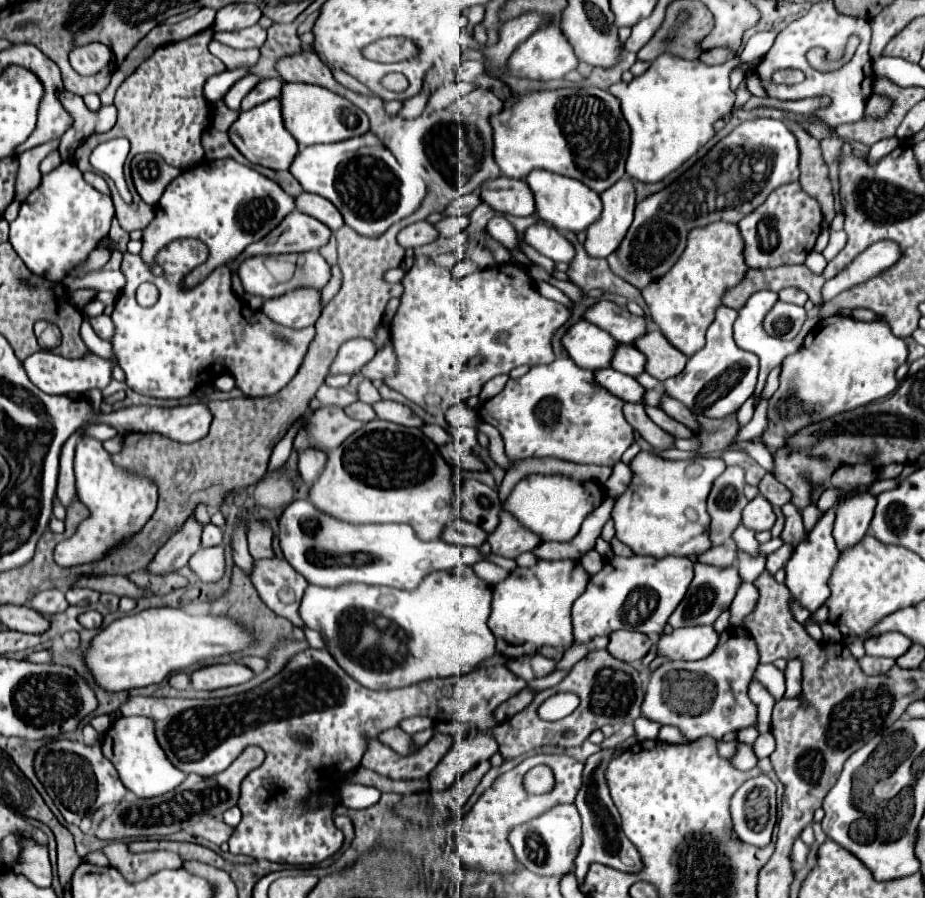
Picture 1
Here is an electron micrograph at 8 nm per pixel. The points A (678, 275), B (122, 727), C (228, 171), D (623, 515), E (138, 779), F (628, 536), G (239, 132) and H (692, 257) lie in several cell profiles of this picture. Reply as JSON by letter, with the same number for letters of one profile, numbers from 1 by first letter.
{"A":1,"B":2,"C":3,"D":4,"E":2,"F":4,"G":5,"H":1}

